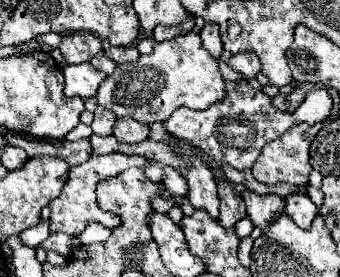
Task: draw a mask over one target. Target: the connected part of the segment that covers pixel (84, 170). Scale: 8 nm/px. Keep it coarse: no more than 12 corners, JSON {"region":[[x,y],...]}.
{"region":[[91,155],[71,167],[57,199],[49,203],[51,233],[81,235],[89,221],[119,227],[101,211],[95,187],[129,167],[141,155]]}

